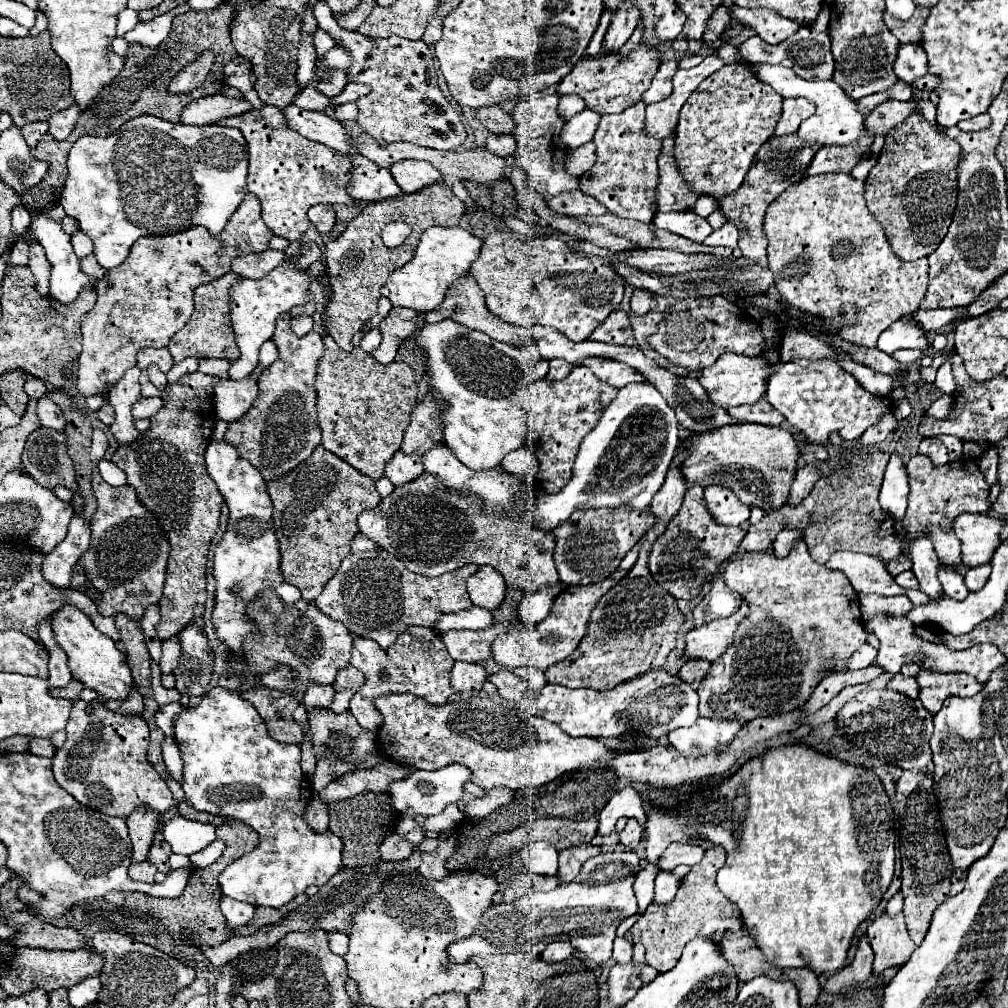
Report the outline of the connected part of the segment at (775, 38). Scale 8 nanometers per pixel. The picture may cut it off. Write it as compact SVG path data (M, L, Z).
M735 7L735 17L753 27L755 33L765 41L765 43L781 43L787 37L795 35L799 31L799 23L793 23L791 19L781 17L779 13L771 9L741 9Z

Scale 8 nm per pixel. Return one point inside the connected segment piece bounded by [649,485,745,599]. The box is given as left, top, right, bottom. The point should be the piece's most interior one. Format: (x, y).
(686, 556)

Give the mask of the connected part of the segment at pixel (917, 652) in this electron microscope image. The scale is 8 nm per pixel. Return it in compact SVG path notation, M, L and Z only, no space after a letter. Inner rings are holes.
M873 615L871 621L867 623L867 629L871 633L875 633L875 637L879 639L879 655L877 655L877 663L889 671L889 673L899 673L901 667L905 663L923 663L923 667L937 671L937 673L967 673L971 677L977 679L977 683L987 683L991 673L1005 665L1005 655L995 647L995 645L975 645L971 649L963 649L963 651L955 651L949 649L947 645L937 645L937 643L929 643L925 639L921 639L915 633L915 625L909 619L895 619L895 617L887 617L887 615Z

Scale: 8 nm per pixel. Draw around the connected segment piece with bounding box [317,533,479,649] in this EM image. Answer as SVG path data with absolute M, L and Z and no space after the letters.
M357 533L351 543L351 553L341 561L339 571L317 597L317 607L331 619L341 621L353 635L373 639L387 649L407 625L433 627L443 615L469 609L473 603L465 581L477 569L477 565L463 565L441 577L423 577L409 571L397 557L383 551L365 535Z

